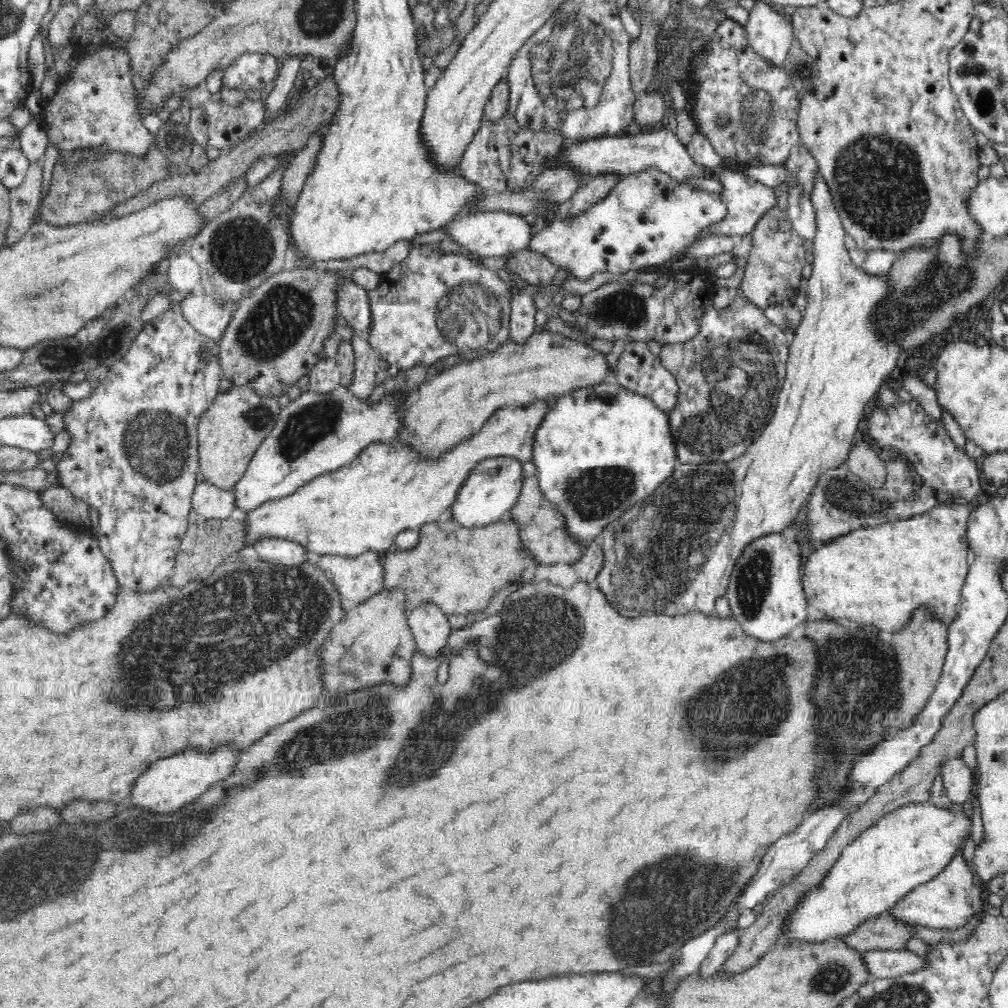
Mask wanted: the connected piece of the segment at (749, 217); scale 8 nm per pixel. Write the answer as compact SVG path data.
M718 169L718 181L722 184L722 192L720 197L724 199L724 203L728 206L728 217L717 226L713 226L708 231L708 237L712 235L733 236L735 239L742 235L751 234L756 228L756 224L763 218L771 208L776 207L776 188L772 185L766 185L762 181L756 180L750 175L742 172Z

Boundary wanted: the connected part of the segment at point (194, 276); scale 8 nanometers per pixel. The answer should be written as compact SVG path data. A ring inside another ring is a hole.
M180 253L168 257L169 286L184 296L200 283L201 271L197 262L188 253Z

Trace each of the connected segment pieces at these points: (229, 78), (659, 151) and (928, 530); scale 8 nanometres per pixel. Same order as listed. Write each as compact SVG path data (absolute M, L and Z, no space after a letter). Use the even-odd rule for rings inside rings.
M244 53L223 71L221 88L257 90L264 96L276 78L279 60L268 53Z
M662 126L642 129L636 132L636 134L626 132L618 135L592 138L588 142L570 142L546 166L560 161L562 163L576 165L582 171L582 175L584 175L582 182L585 182L590 175L612 171L612 173L620 173L620 176L622 176L635 173L650 165L659 167L680 181L707 178L712 173L708 168L704 168L704 165L694 160L694 157L688 152L688 147L686 148L680 142L680 138L678 138L676 133L674 134L672 130L668 130L668 128Z
M938 503L914 518L885 522L876 527L854 529L838 536L830 544L820 545L808 555L802 570L804 592L810 610L849 624L875 626L881 635L901 631L917 610L927 610L932 618L948 627L958 618L960 596L970 563L967 522L974 503L965 505Z

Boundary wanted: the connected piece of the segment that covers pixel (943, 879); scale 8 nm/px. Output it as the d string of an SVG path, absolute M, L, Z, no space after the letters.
M960 850L960 853L956 854L956 858L948 864L948 868L940 876L907 892L885 913L898 922L912 926L921 924L932 928L960 928L966 924L970 916L978 911L998 912L989 903L984 903L981 889L974 882L973 872L969 870L962 850Z

